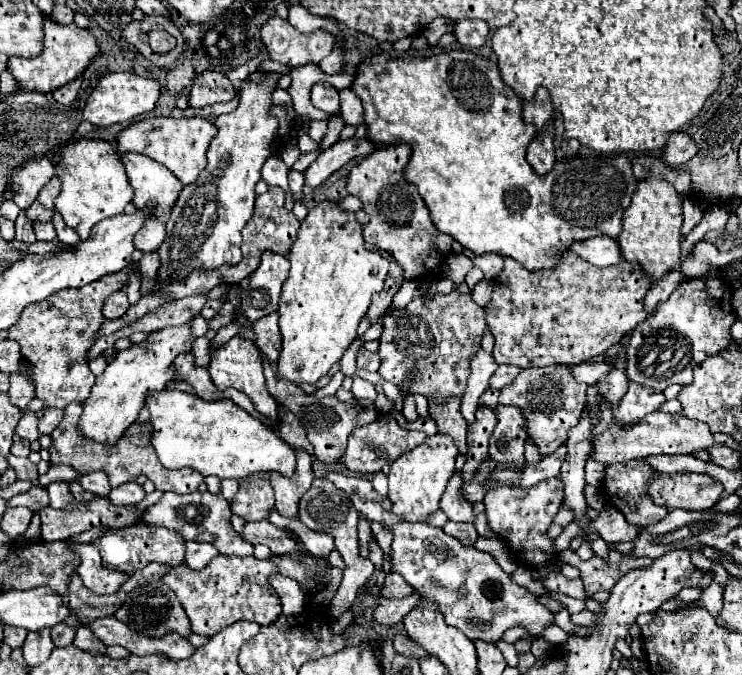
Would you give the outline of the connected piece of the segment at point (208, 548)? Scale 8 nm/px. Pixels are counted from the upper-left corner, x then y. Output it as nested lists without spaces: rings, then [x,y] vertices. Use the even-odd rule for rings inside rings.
[[[186,543],[186,563],[190,569],[204,569],[218,555],[210,543]]]

